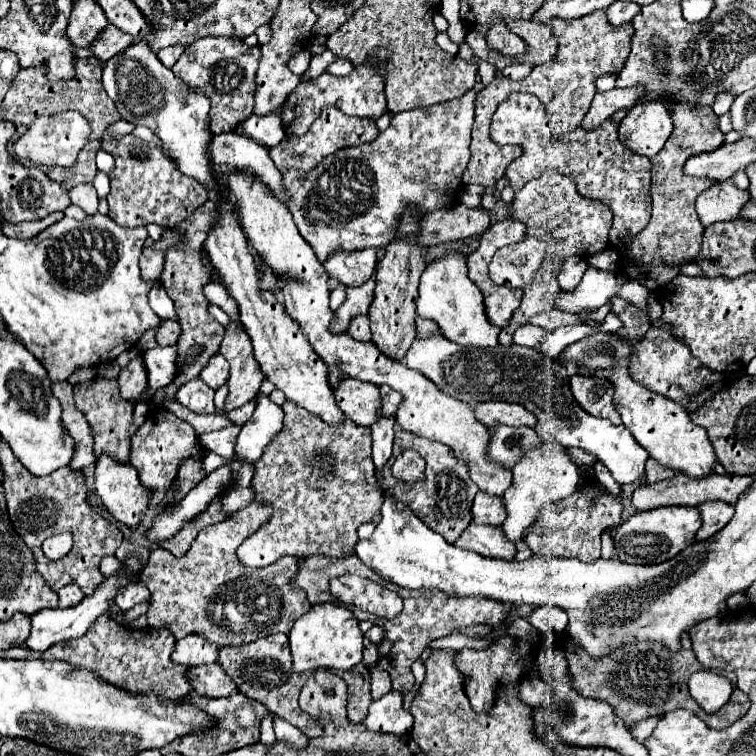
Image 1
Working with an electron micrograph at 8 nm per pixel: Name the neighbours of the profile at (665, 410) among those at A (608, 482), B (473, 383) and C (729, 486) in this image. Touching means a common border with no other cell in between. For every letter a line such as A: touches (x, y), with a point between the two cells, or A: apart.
A: apart
B: touches (636, 440)
C: touches (691, 478)

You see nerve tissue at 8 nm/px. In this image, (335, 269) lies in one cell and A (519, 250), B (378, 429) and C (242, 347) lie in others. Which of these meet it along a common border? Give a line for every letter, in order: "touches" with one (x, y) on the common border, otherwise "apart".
A: apart
B: apart
C: apart

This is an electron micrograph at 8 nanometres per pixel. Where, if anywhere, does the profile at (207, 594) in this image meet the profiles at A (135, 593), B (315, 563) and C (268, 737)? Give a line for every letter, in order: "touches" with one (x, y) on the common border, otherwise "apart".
A: touches (146, 588)
B: touches (299, 588)
C: apart

